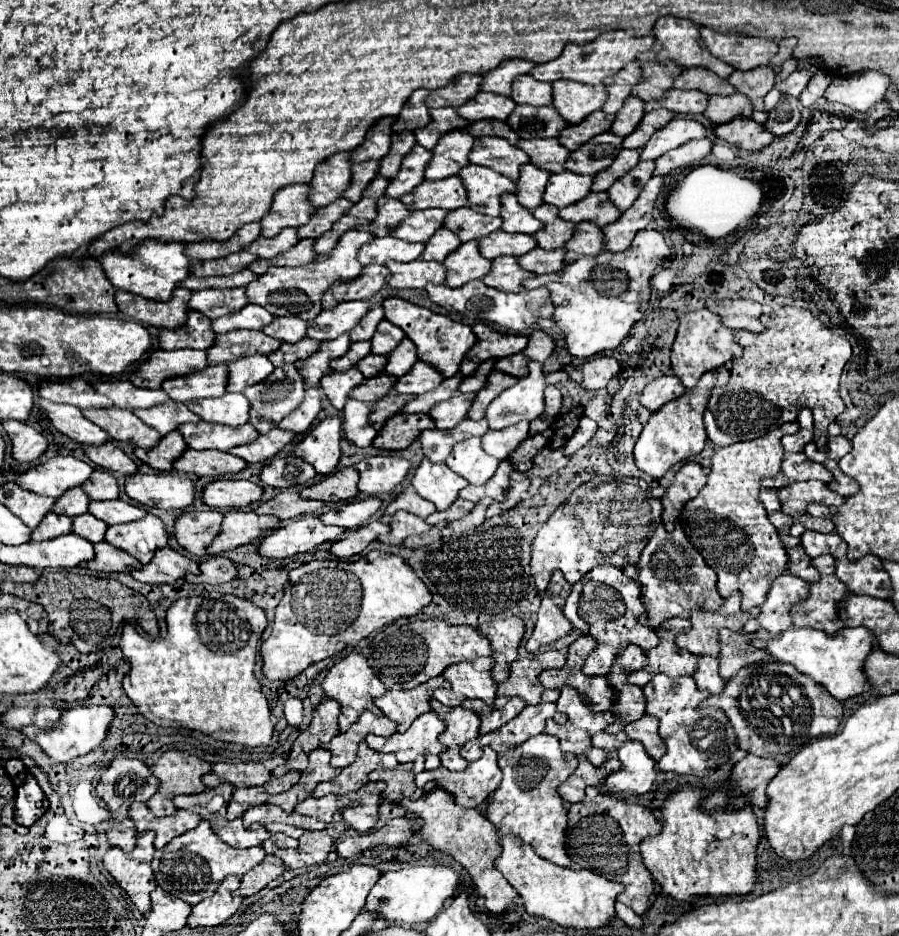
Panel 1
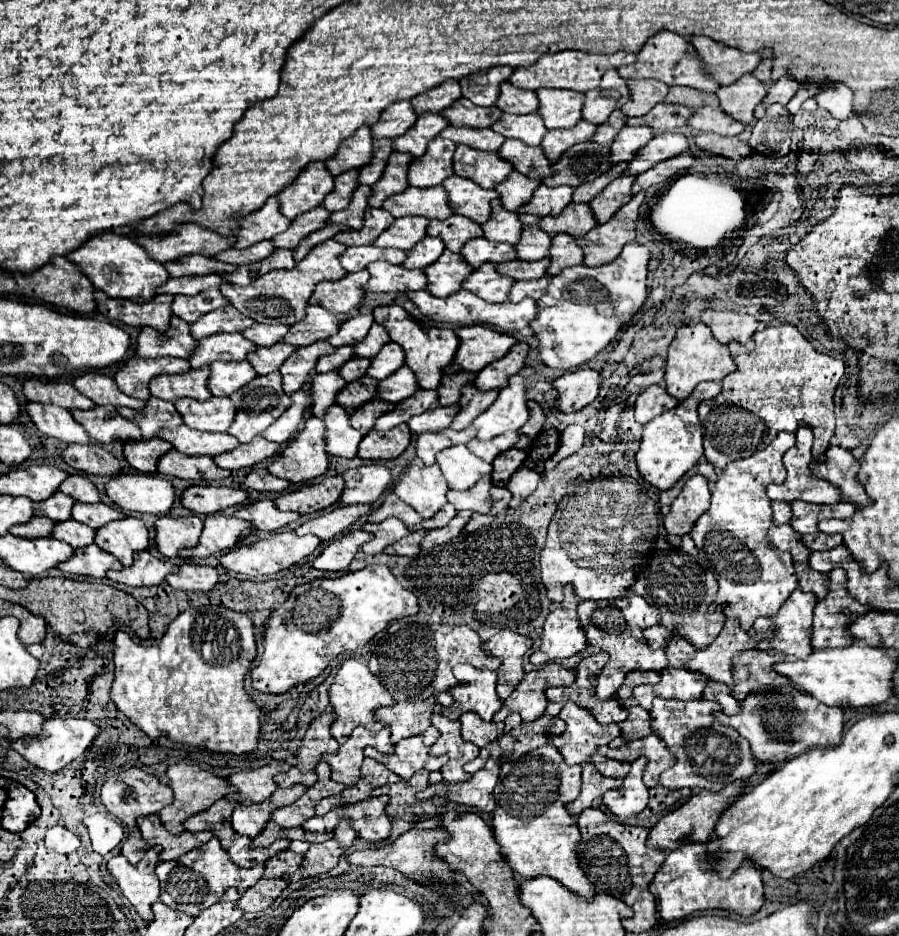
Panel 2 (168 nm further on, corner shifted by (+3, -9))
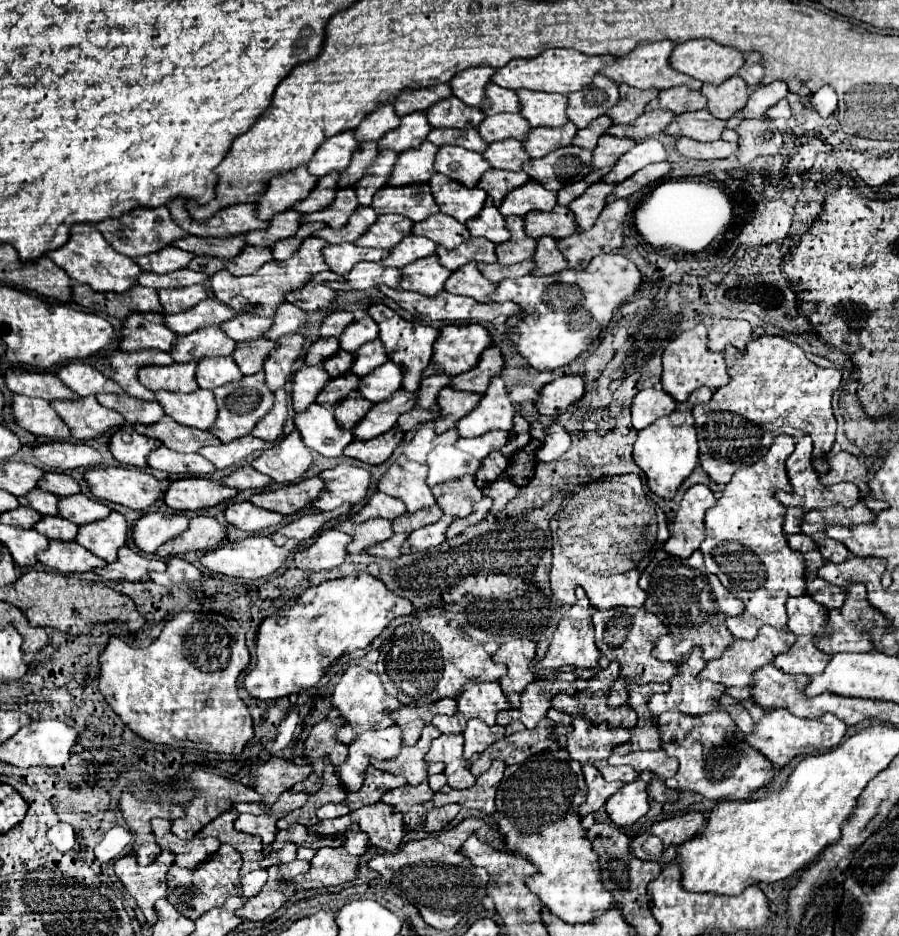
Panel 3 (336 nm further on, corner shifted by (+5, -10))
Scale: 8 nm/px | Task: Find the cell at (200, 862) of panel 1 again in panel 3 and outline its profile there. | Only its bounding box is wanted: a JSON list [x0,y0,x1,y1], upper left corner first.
[167,845,241,919]

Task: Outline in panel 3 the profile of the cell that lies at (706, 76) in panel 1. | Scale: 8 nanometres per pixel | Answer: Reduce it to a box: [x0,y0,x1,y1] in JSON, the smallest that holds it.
[647,85,707,115]

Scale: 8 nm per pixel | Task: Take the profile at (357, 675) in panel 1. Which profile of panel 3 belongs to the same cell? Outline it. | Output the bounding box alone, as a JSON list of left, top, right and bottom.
[333,665,401,745]

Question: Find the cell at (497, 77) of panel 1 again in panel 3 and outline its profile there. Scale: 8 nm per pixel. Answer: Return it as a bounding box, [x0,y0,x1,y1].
[449,67,495,107]

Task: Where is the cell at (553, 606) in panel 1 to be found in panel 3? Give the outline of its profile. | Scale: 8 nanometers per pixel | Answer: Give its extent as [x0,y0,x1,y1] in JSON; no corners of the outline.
[539,587,601,669]

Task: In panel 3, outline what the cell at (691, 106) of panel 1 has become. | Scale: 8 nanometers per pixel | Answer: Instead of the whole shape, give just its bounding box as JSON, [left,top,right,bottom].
[607,109,673,139]

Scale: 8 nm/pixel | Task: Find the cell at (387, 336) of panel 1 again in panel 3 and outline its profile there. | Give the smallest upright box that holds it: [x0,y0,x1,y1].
[339,315,377,351]

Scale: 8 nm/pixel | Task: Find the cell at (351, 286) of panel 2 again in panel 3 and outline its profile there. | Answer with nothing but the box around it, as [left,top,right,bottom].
[287,279,335,313]

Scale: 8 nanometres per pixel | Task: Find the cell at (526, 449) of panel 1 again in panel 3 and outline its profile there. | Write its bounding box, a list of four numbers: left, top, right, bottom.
[475,453,509,489]

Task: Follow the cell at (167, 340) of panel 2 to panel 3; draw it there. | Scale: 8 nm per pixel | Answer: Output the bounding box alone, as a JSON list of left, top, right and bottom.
[119,313,177,351]

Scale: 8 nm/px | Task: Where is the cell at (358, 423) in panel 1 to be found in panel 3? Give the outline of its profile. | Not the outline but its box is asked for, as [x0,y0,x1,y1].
[295,405,353,457]

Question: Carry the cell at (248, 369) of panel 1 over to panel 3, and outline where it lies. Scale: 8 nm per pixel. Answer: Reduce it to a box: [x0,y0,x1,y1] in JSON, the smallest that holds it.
[195,357,241,389]

